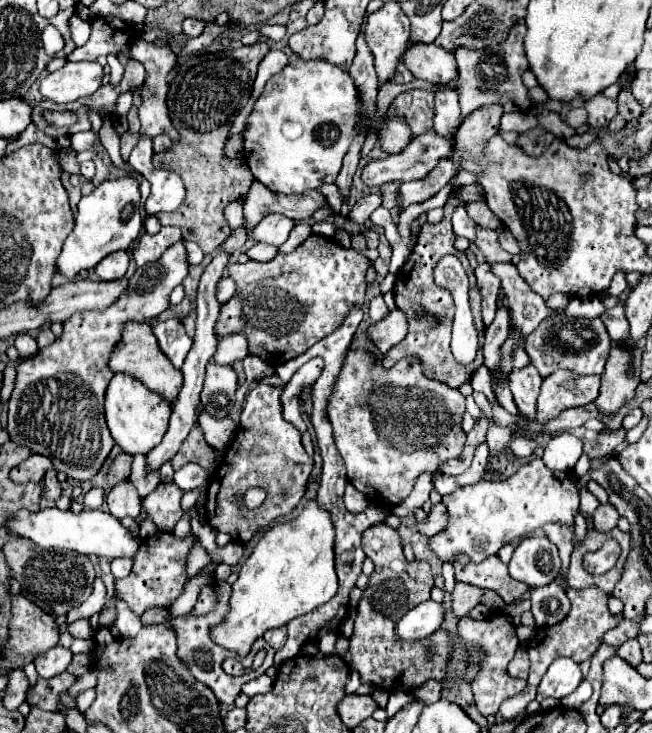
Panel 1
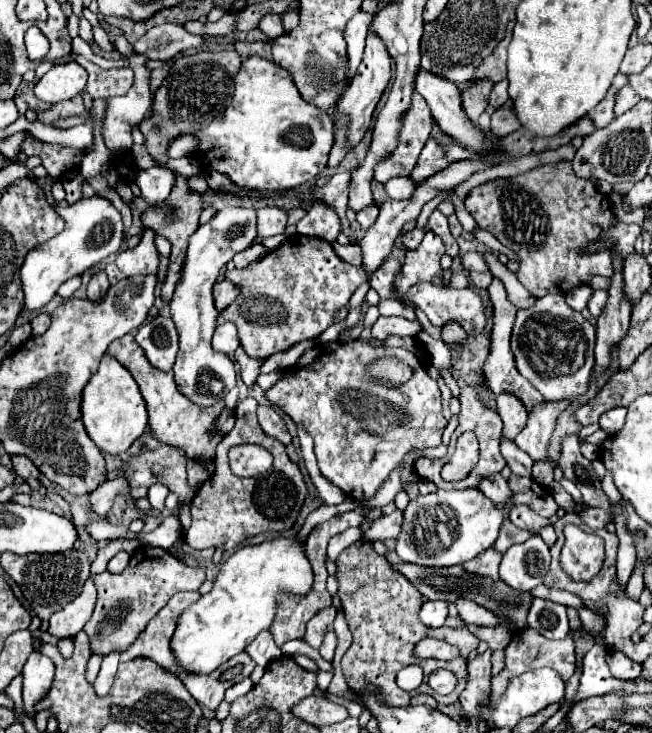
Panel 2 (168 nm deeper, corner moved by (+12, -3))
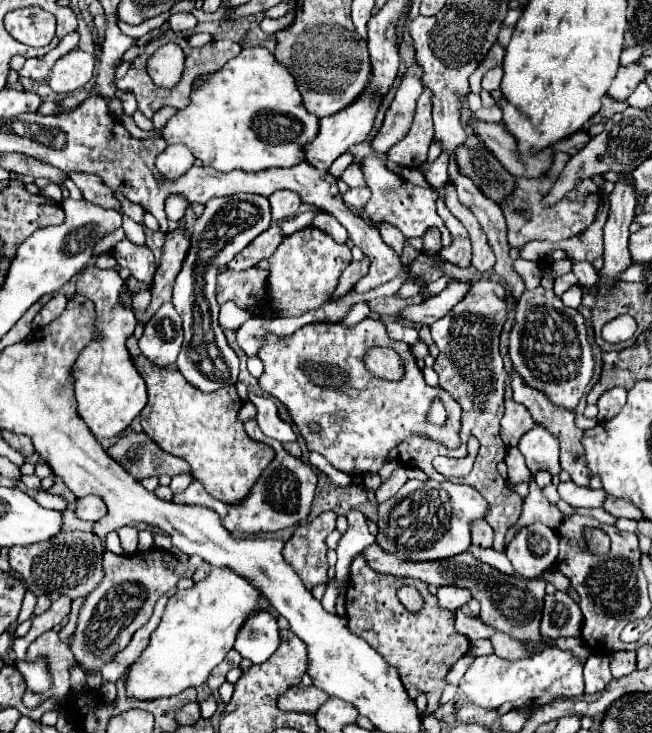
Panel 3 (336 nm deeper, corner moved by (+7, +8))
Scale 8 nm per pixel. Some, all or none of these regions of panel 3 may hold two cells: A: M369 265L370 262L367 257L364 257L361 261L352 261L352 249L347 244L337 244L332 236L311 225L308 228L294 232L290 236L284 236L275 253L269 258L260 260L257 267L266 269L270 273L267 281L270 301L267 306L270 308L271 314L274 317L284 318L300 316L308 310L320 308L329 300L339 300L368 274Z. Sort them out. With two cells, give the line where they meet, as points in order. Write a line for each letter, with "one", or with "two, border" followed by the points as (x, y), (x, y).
A: two, border (351, 260), (340, 273), (336, 286), (329, 296), (330, 299)

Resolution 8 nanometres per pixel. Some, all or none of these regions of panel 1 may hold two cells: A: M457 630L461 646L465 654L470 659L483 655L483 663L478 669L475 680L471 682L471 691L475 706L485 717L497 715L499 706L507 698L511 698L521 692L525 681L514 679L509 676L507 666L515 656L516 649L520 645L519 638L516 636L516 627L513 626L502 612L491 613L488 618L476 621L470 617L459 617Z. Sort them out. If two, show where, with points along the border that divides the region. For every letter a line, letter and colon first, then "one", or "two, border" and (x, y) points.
A: one

